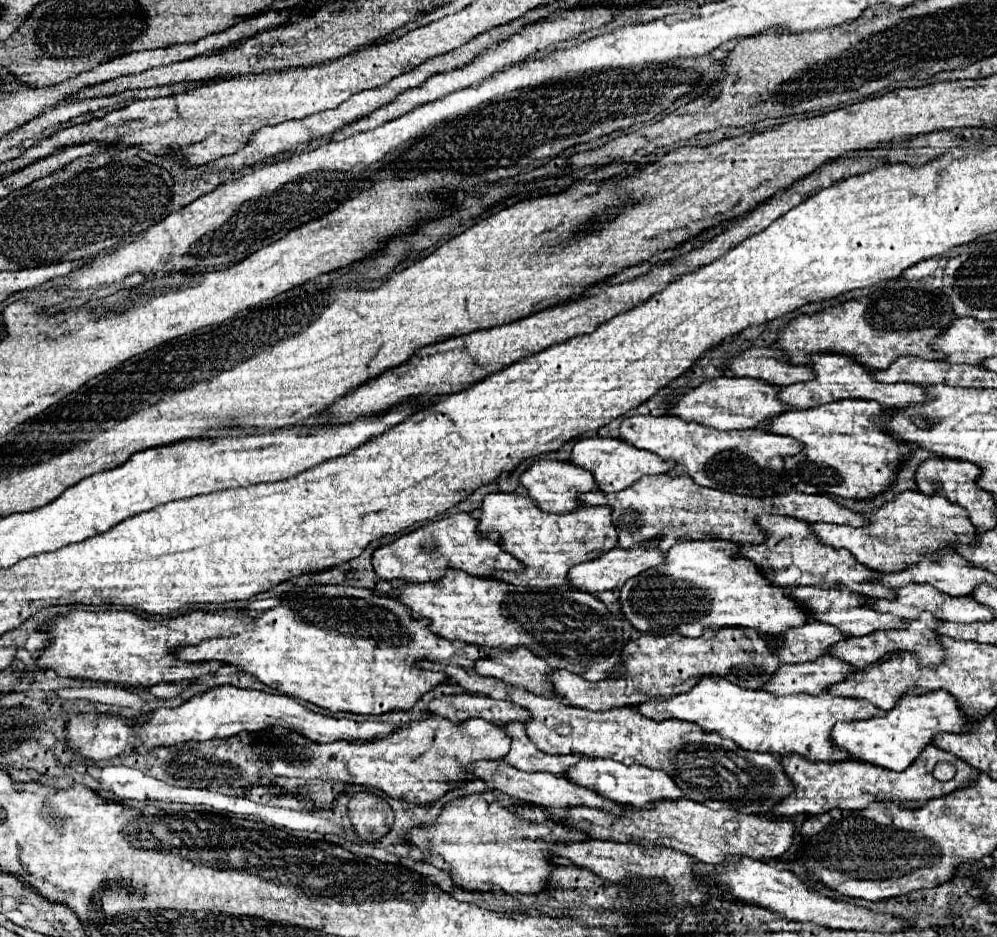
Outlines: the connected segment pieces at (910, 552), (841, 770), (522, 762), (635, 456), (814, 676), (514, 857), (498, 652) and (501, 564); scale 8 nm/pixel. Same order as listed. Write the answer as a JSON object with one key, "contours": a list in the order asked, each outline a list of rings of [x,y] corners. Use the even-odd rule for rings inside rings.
{"contours":[[[[902,491],[894,495],[892,501],[886,501],[882,507],[864,513],[864,517],[868,519],[868,525],[862,525],[858,529],[832,523],[812,523],[810,529],[820,543],[836,549],[848,549],[856,557],[856,561],[872,567],[874,571],[898,571],[900,567],[920,561],[926,551],[932,553],[952,543],[976,541],[976,529],[972,527],[966,509],[950,503],[946,497],[940,495]]],[[[934,745],[924,747],[924,751],[920,753],[920,757],[906,767],[906,771],[890,771],[884,767],[876,767],[870,763],[862,763],[862,761],[838,761],[838,763],[830,763],[830,761],[808,761],[800,755],[782,755],[780,757],[780,765],[786,773],[786,777],[790,779],[794,791],[784,797],[778,805],[774,805],[770,809],[768,815],[780,817],[780,815],[820,815],[826,813],[834,807],[840,809],[864,809],[868,807],[868,803],[872,801],[896,801],[900,807],[906,809],[916,809],[920,805],[924,805],[928,799],[932,797],[940,797],[940,795],[948,795],[954,789],[960,789],[964,785],[968,785],[976,775],[978,769],[970,767],[968,763],[964,763],[962,759],[958,759],[952,753],[946,753],[942,749],[936,749]],[[940,761],[948,761],[956,767],[956,775],[950,781],[938,781],[932,775],[934,765],[938,765]]],[[[516,721],[512,725],[504,725],[504,731],[512,739],[512,745],[510,745],[510,753],[504,755],[502,761],[516,767],[516,769],[548,771],[554,775],[564,775],[566,769],[576,765],[576,761],[580,761],[580,757],[582,757],[582,755],[548,755],[548,753],[540,751],[526,737],[524,725],[520,725]]],[[[588,437],[588,439],[576,441],[572,447],[572,453],[570,453],[570,463],[590,471],[594,475],[600,491],[604,491],[604,483],[612,485],[610,491],[622,491],[622,489],[630,487],[632,483],[636,483],[638,479],[642,479],[644,475],[660,475],[674,467],[672,461],[662,461],[658,455],[654,455],[650,451],[640,451],[640,449],[628,445],[620,439],[612,439],[612,437],[602,437],[602,439]]],[[[818,657],[816,661],[806,663],[786,663],[768,677],[764,683],[764,691],[772,695],[790,695],[790,693],[822,693],[828,685],[838,683],[842,677],[848,677],[854,671],[852,665],[834,659],[834,657]]],[[[468,795],[468,797],[460,797],[460,799],[456,799],[456,801],[450,801],[448,805],[444,805],[444,809],[440,811],[440,815],[436,817],[436,821],[432,823],[432,825],[416,825],[416,827],[412,827],[410,831],[408,831],[408,837],[406,837],[406,841],[412,845],[412,847],[418,847],[426,857],[432,857],[432,855],[438,855],[438,857],[442,857],[448,865],[450,865],[450,877],[452,877],[452,881],[458,885],[458,887],[462,887],[462,889],[466,889],[466,891],[492,891],[492,885],[496,885],[496,887],[500,887],[504,893],[538,893],[538,891],[542,891],[544,887],[546,887],[546,879],[548,879],[548,873],[550,873],[550,849],[548,849],[547,842],[548,839],[542,839],[542,831],[544,829],[548,829],[548,827],[542,827],[542,821],[548,821],[550,817],[544,813],[544,811],[540,811],[540,809],[530,809],[528,811],[528,815],[516,815],[516,813],[512,813],[512,811],[508,811],[506,809],[506,805],[502,805],[502,803],[498,803],[498,801],[494,801],[494,803],[486,803],[484,801],[484,797],[482,795]]],[[[488,649],[488,657],[474,663],[478,675],[488,675],[506,681],[508,685],[524,687],[532,693],[552,697],[552,685],[546,675],[552,671],[542,657],[536,657],[530,649]]],[[[456,513],[432,523],[426,523],[410,533],[404,533],[390,545],[382,545],[374,549],[372,553],[372,565],[380,579],[394,581],[394,579],[406,579],[406,581],[436,581],[444,575],[446,569],[456,567],[466,571],[468,575],[484,577],[492,569],[504,569],[504,571],[520,571],[520,563],[514,561],[510,553],[504,553],[498,545],[498,535],[492,533],[490,537],[480,537],[476,533],[476,519],[472,519],[468,513]]]]}

